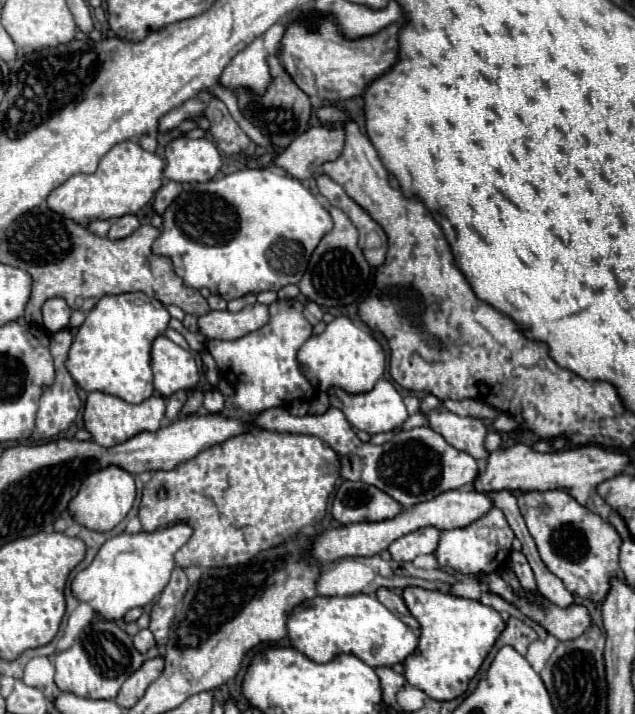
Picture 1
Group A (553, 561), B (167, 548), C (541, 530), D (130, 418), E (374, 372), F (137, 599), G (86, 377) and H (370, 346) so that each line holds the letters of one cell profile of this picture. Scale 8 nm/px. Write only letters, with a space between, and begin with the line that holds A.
A C
B F
D
E H
G

